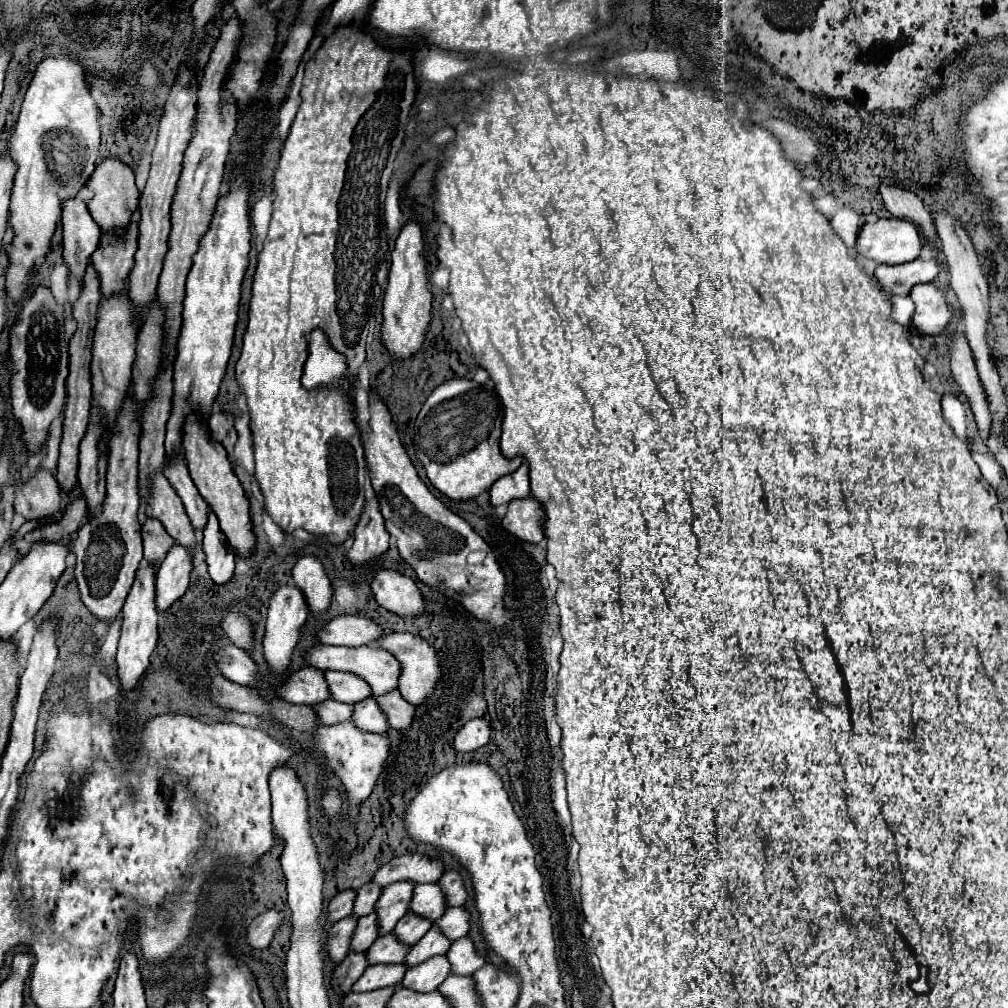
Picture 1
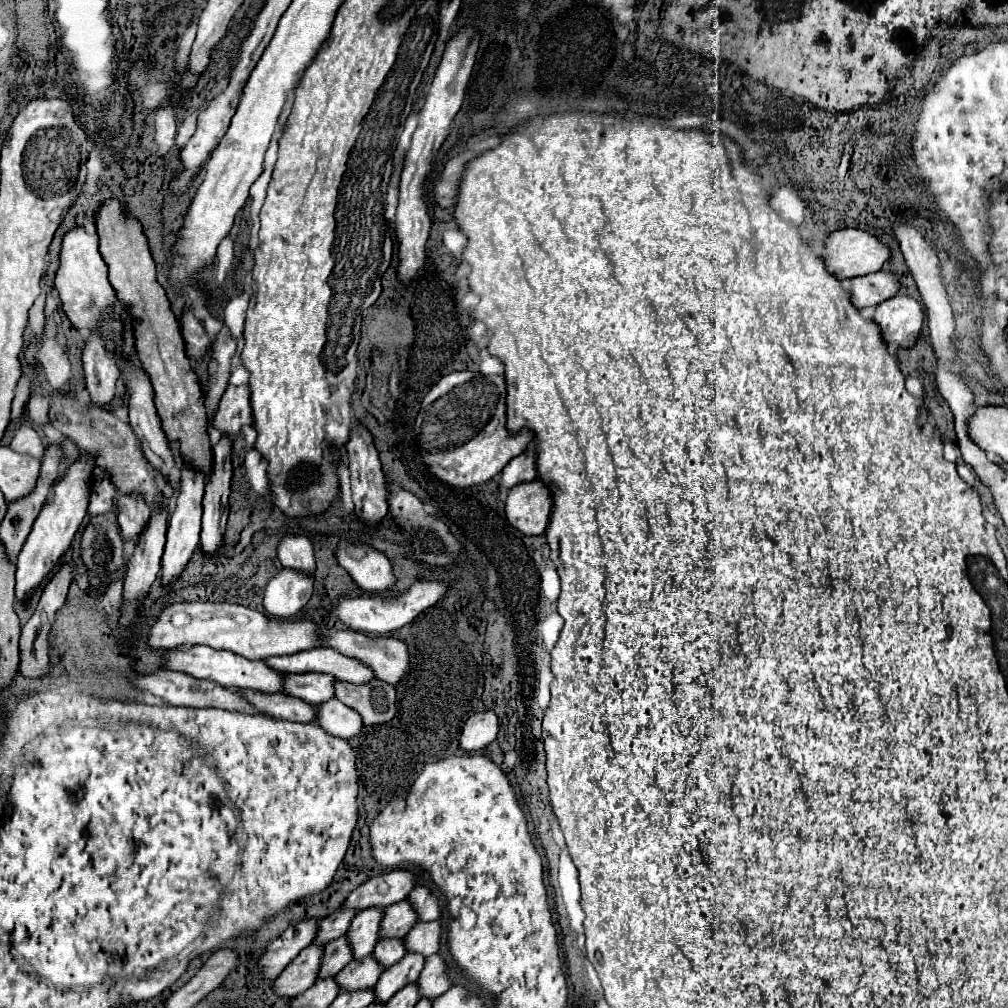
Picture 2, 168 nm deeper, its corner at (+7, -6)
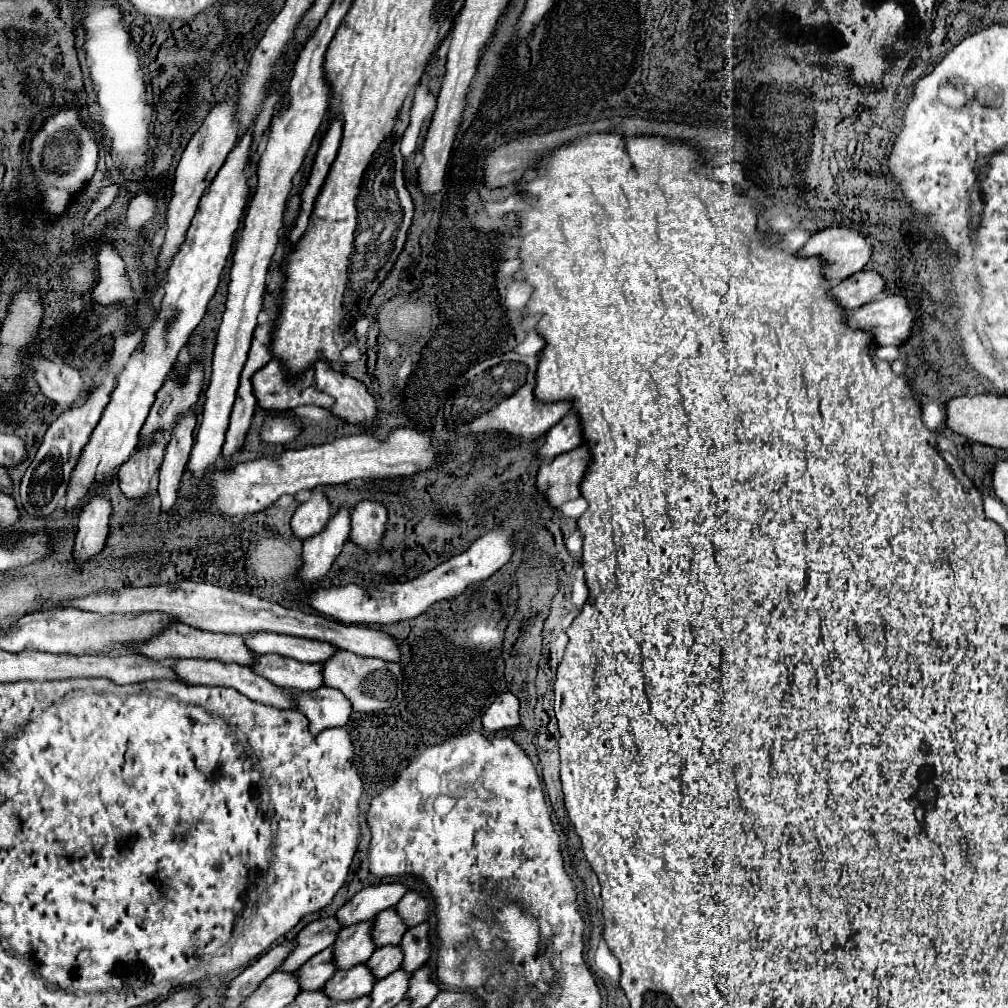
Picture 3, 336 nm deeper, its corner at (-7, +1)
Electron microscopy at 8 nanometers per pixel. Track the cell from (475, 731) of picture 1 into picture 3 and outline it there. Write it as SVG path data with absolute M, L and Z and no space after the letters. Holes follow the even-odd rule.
M506 691L506 693L498 695L496 701L484 713L482 727L488 733L496 733L496 731L502 731L502 729L518 727L520 725L518 709L520 709L520 703L518 703L516 695L512 695L512 693Z

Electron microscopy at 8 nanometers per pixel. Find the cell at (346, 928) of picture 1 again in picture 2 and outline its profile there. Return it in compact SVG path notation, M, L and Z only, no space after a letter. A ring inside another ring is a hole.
M314 944L306 946L272 982L274 994L278 998L294 998L304 990L308 990L318 976L322 950L324 950L322 946L314 946Z

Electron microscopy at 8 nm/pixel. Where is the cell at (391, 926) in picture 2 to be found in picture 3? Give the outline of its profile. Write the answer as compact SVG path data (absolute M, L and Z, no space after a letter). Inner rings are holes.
M394 907L382 911L380 915L376 915L376 927L374 927L374 941L378 947L382 945L394 945L400 943L400 939L404 937L404 933L408 931L408 925L400 919L398 911Z

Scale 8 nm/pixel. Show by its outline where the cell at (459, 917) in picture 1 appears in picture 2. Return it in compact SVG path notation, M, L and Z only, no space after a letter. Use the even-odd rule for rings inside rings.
M418 922L404 936L404 946L408 952L418 952L430 956L438 952L440 944L440 924L438 922Z

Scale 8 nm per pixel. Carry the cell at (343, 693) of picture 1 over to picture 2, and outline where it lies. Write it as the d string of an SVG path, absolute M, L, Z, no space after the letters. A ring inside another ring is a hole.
M306 672L306 674L282 674L282 676L284 676L282 690L286 696L296 696L314 706L334 698L334 676L330 674Z

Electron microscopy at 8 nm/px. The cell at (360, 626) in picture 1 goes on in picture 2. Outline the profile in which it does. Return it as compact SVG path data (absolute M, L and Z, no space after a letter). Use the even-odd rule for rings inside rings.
M180 602L164 608L156 624L148 630L150 650L168 650L178 646L206 644L212 648L226 648L250 660L264 660L268 656L294 654L322 646L320 626L314 622L294 622L268 618L262 612L250 610L230 602Z

